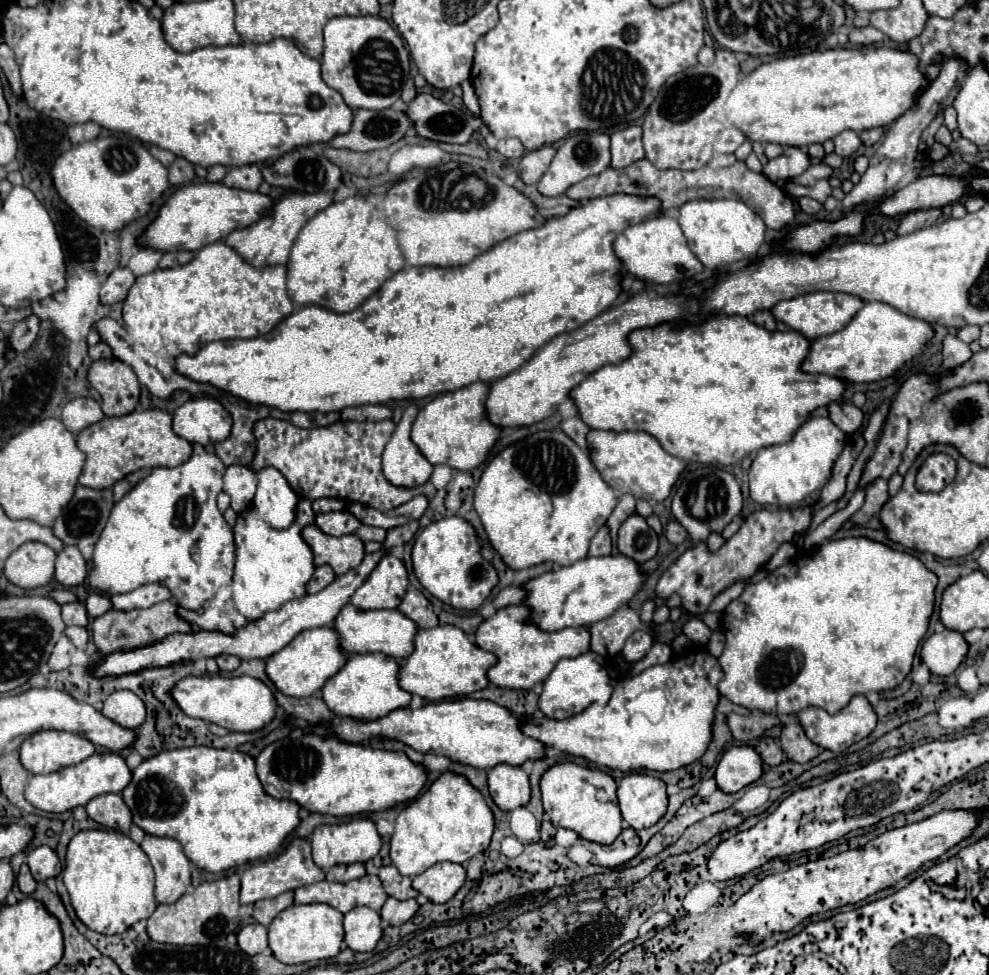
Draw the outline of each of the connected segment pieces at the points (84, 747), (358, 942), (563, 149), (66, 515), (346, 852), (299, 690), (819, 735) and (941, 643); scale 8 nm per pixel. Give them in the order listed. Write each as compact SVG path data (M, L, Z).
M44 730L26 738L20 746L20 762L30 774L50 774L78 764L94 754L94 744L62 730Z
M356 906L344 914L344 940L354 952L370 952L382 936L380 914L366 906Z
M576 132L562 142L552 164L548 166L544 176L536 182L536 188L544 196L558 196L558 194L564 194L568 186L588 176L600 174L608 166L610 166L610 136L604 132Z
M78 486L72 500L68 502L68 506L64 508L64 512L56 518L54 526L52 526L52 532L56 534L56 538L60 538L64 544L72 544L72 546L78 546L78 550L82 552L84 558L92 558L92 548L108 520L108 514L114 506L114 500L112 500L112 490L106 488L106 490L92 490L92 488L84 488L84 486Z
M354 818L344 824L334 826L318 826L312 836L312 858L316 866L328 870L336 864L352 864L352 862L368 862L372 860L380 850L380 834L376 830L376 824L370 818Z
M322 626L322 628L302 630L288 646L284 646L280 652L272 654L266 660L266 676L274 682L274 686L282 694L302 698L320 690L322 684L344 666L344 660L346 656L340 652L338 636L336 632L332 632L332 628Z
M858 694L858 696L854 696L854 698L850 700L850 704L848 704L846 708L842 708L842 710L840 710L838 714L834 714L834 716L830 716L830 714L828 714L826 710L822 710L822 708L810 706L810 708L804 708L804 710L798 714L798 720L800 720L806 736L808 736L814 744L818 744L818 746L822 746L822 748L826 748L826 750L832 750L832 752L842 752L842 750L846 750L850 744L866 738L866 736L874 730L874 726L876 726L876 712L872 710L870 702L868 702L862 694Z
M942 630L934 632L924 640L920 650L920 660L928 666L934 676L950 676L958 664L964 660L968 644L960 632Z

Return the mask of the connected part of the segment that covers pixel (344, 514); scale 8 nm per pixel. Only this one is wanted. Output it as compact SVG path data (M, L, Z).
M348 510L316 514L316 522L314 522L314 524L316 524L324 534L330 534L330 536L354 534L354 532L360 528L360 522L358 522Z

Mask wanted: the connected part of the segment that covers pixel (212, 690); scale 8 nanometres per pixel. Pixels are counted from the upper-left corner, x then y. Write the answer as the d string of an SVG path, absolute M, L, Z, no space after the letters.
M220 674L186 676L174 684L170 696L186 716L214 722L218 726L224 726L226 730L236 730L236 732L252 732L262 728L274 718L276 710L276 700L270 688L250 676L238 676L238 678L228 678Z

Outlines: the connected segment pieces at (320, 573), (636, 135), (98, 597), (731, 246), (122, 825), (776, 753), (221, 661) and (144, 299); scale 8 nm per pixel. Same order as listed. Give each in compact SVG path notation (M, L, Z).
M328 564L318 566L316 572L314 572L314 576L310 578L310 582L308 582L308 586L306 586L306 592L308 592L308 594L316 594L316 592L320 592L322 588L326 588L334 578L336 578L336 574L334 574L334 570L332 570Z
M628 126L612 134L612 168L626 168L628 164L642 160L642 128Z
M92 592L86 600L86 608L88 608L88 614L92 618L98 618L98 616L104 616L108 610L112 610L112 602L106 594L96 594Z
M690 200L680 206L678 224L690 250L708 270L720 270L734 262L752 260L764 242L764 220L756 216L742 200Z
M100 794L100 796L92 798L86 804L86 812L94 822L98 822L106 828L118 830L122 834L128 834L128 830L130 830L132 814L120 794Z
M762 736L762 738L760 738L758 752L760 752L762 760L764 760L766 764L770 764L770 766L776 766L776 764L780 764L780 762L784 760L784 752L780 750L778 742L772 740L770 736Z
M226 654L224 656L218 656L216 662L218 662L220 672L234 672L240 666L240 660L236 656L226 656Z
M224 240L204 246L194 258L178 268L154 270L136 278L124 300L124 322L132 338L146 346L150 352L162 358L176 358L178 354L196 354L202 346L228 340L228 338L254 338L270 332L280 320L290 316L294 310L292 300L286 292L286 266L254 268L230 248Z

